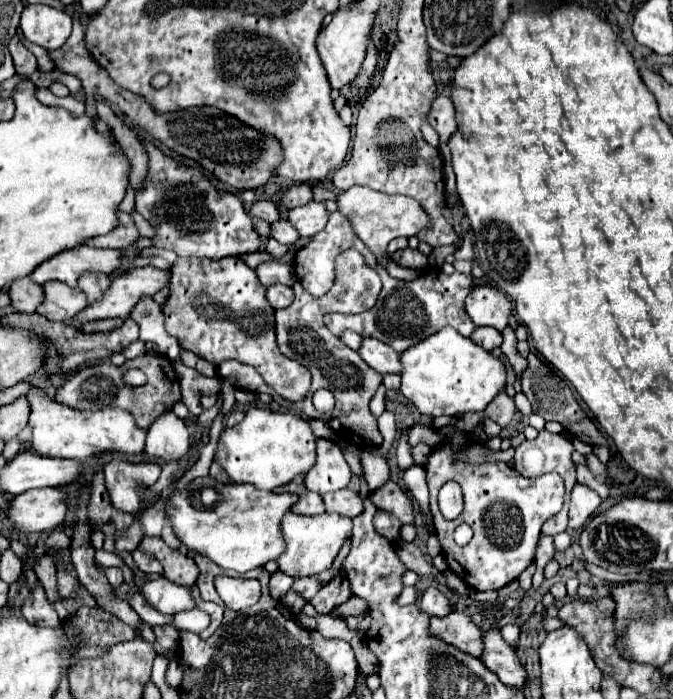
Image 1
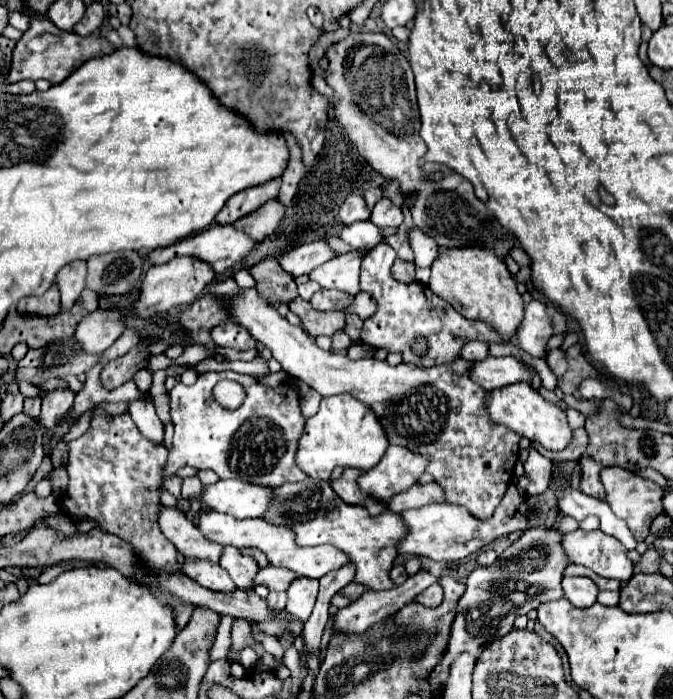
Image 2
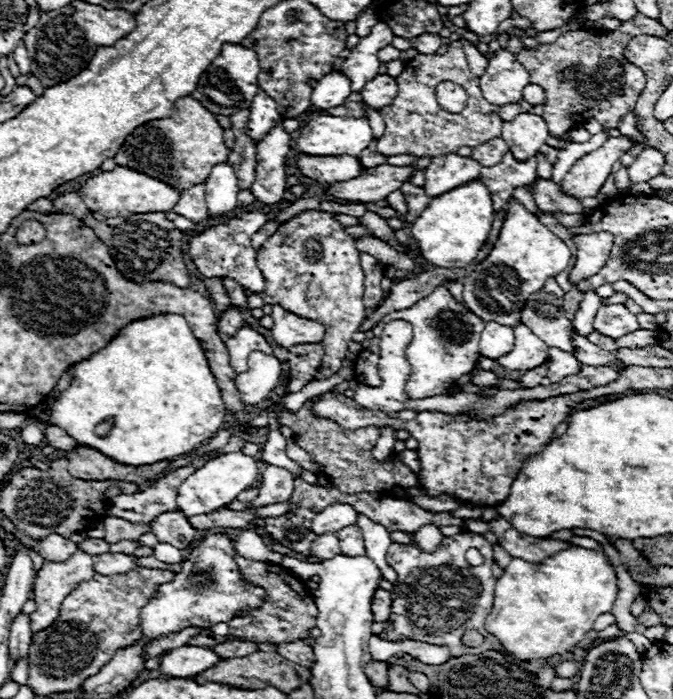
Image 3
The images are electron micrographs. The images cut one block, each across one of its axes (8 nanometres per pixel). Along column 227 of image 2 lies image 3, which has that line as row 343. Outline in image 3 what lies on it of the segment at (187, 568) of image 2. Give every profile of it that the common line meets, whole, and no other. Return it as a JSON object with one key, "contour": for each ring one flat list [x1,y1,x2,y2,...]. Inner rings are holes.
{"contour":[[572,328,572,344,576,344,574,356,580,360,582,366,606,366,616,362,616,356,612,352,606,352,596,344,590,344,588,338,580,336,574,328]]}

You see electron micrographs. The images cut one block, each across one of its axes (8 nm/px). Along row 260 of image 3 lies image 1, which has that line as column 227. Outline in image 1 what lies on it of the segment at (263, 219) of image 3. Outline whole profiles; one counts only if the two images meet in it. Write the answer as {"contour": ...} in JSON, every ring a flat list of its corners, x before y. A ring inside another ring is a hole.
{"contour":[[140,138,140,142,146,146,150,156,150,172,146,184,136,194,136,212,158,230,158,236,152,238,156,248,174,250,178,256,206,256,210,260,260,250,260,236,240,198,224,194,224,202,220,202,222,194,198,170,176,164,144,138]]}

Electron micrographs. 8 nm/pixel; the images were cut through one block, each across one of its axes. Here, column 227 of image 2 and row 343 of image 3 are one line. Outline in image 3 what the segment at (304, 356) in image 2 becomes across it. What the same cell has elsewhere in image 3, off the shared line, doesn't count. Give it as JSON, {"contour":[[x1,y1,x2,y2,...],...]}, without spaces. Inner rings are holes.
{"contour":[[272,306,272,318,274,318,274,326,272,326,272,338,284,346,296,346,296,344,312,344,312,342,320,342,324,336,324,326,296,316,280,306]]}

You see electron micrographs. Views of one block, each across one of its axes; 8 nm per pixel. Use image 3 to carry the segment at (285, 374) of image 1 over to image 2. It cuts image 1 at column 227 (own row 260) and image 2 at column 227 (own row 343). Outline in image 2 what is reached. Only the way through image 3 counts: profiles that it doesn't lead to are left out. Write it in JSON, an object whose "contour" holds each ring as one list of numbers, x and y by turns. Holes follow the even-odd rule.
{"contour":[[222,322,212,328,212,340,220,348,232,348,232,350,248,350,256,348,256,340,244,330,244,328,234,328,230,322]]}

